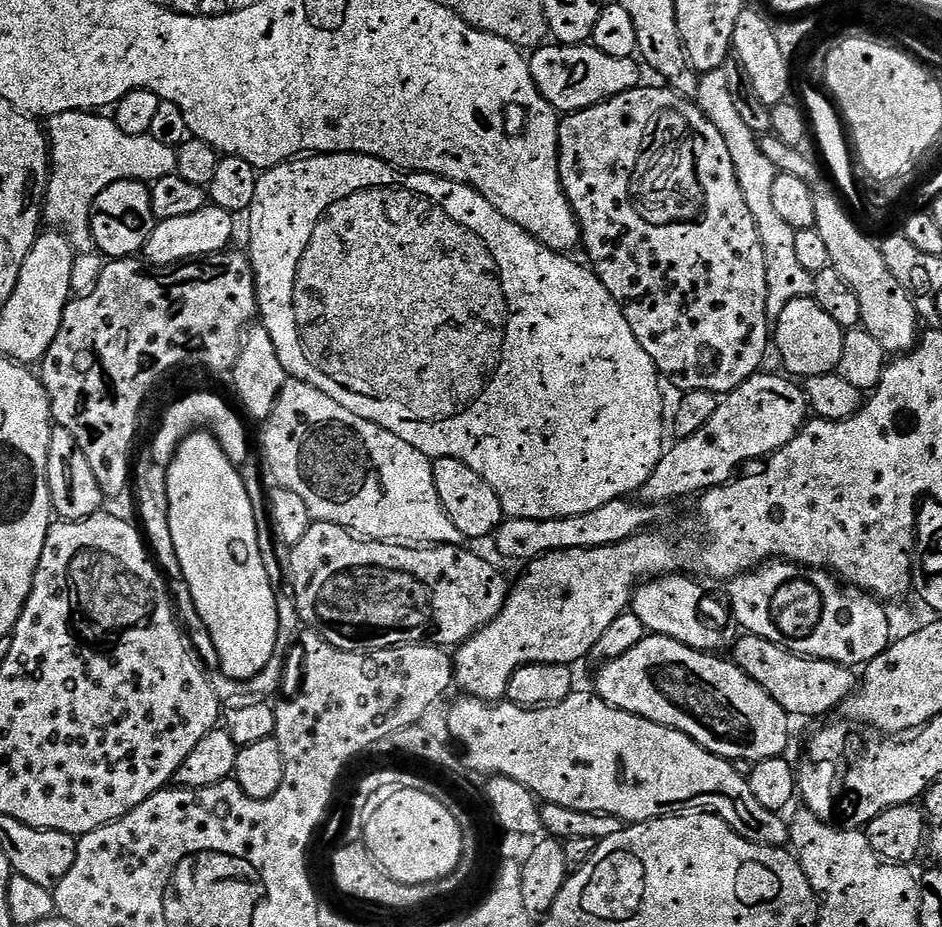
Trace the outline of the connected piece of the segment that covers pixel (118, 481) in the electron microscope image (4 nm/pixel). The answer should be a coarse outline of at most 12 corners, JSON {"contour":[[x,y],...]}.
{"contour":[[243,251],[109,259],[38,368],[105,497],[148,391],[227,373],[258,316]]}

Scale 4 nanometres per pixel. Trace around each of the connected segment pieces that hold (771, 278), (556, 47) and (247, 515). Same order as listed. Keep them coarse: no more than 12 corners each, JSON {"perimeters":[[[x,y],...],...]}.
{"perimeters":[[[723,68],[696,100],[718,126],[766,254],[769,321],[814,294],[796,229],[773,205],[774,162],[742,122]],[[591,43],[537,47],[528,65],[557,113],[641,83],[635,59]],[[211,431],[167,470],[170,535],[219,671],[282,629],[257,505]]]}

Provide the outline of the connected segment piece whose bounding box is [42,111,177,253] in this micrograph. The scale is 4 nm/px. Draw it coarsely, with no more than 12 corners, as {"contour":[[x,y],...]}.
{"contour":[[104,114],[47,121],[42,220],[91,253],[92,203],[177,171],[177,149]]}

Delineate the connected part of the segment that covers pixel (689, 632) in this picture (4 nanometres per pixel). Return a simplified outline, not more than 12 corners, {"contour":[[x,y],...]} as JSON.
{"contour":[[684,574],[658,576],[632,594],[649,633],[719,653],[704,621],[704,592]]}

